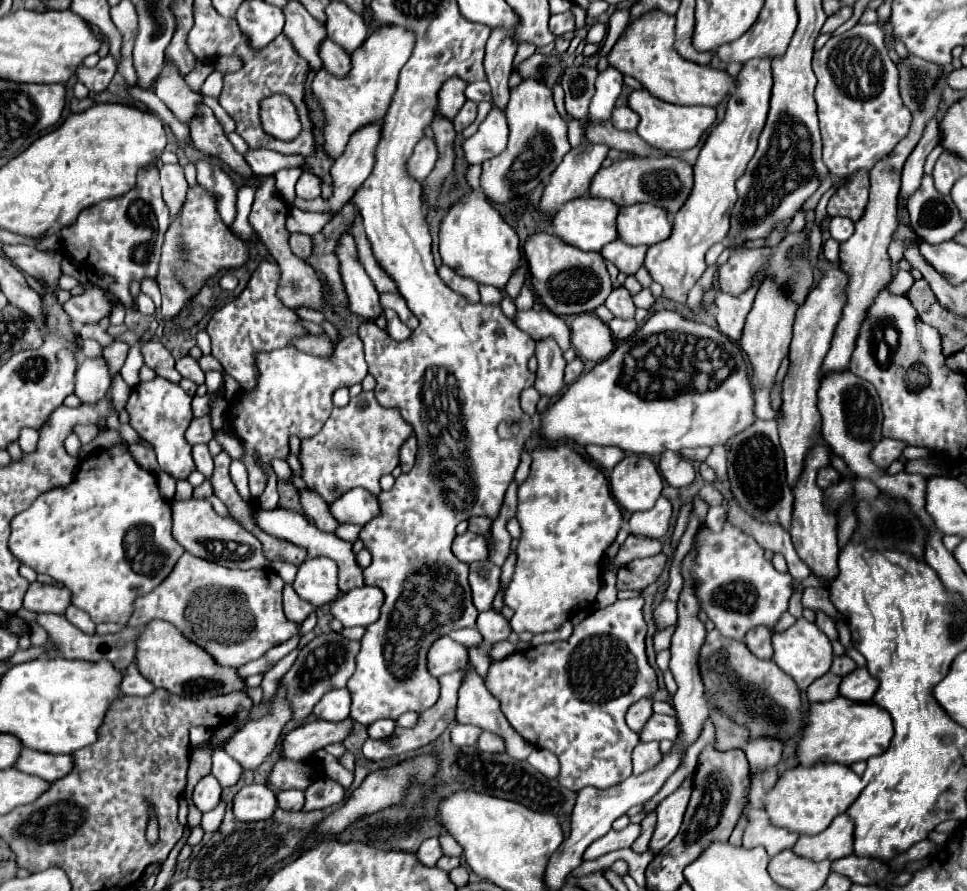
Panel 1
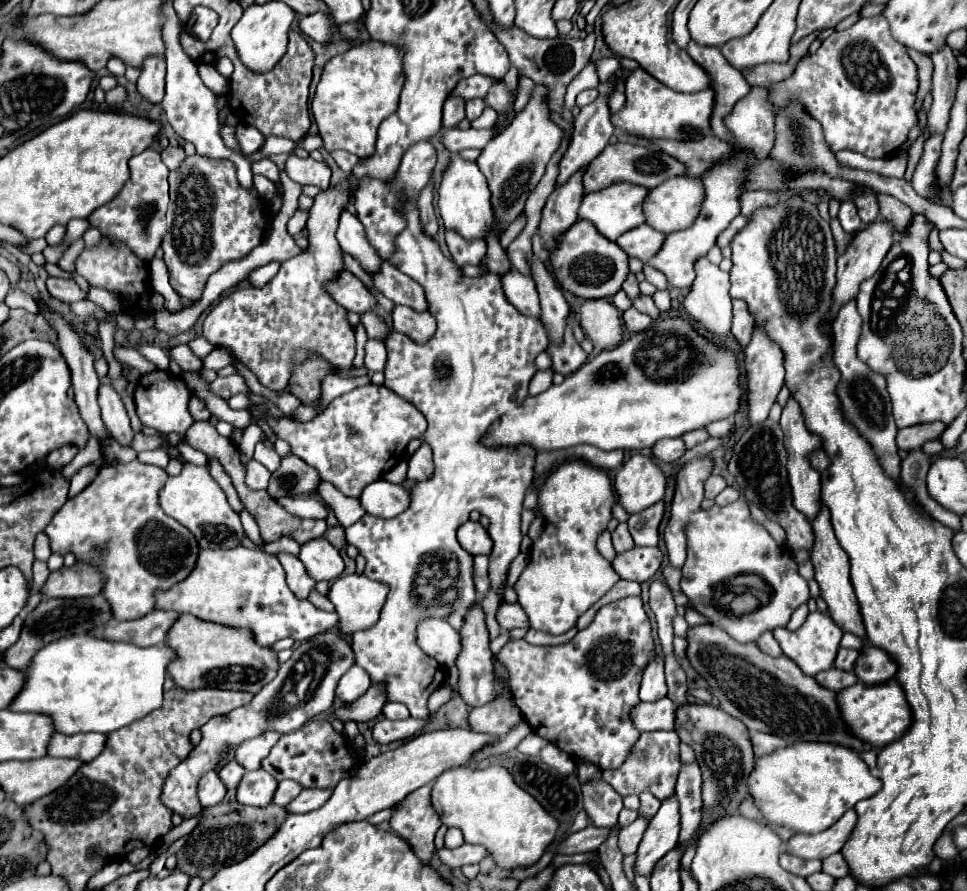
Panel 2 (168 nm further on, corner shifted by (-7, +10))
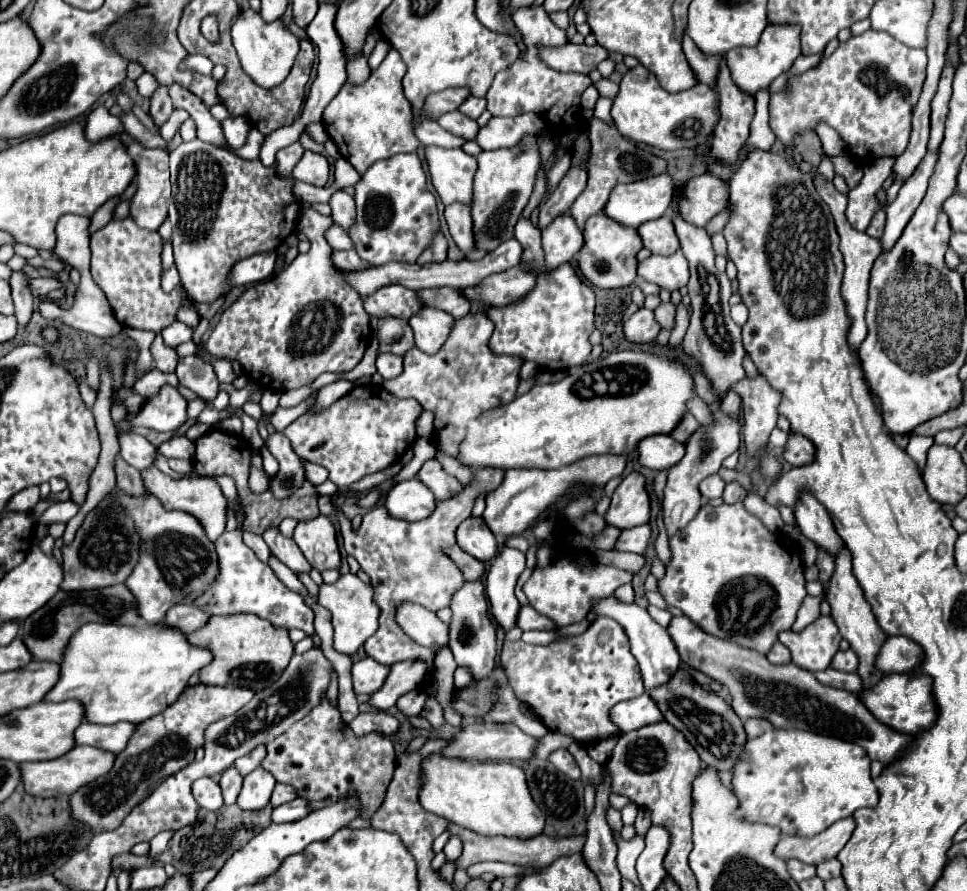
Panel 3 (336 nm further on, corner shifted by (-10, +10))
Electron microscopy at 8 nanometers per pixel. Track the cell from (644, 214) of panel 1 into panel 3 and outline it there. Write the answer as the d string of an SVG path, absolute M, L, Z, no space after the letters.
M701 174L685 182L681 190L679 214L693 226L705 226L715 214L725 210L729 204L729 184L711 176Z

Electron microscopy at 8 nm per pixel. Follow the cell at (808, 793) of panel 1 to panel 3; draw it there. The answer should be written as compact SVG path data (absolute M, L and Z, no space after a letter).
M771 730L755 740L747 740L743 754L733 770L733 790L739 798L739 810L747 820L761 820L769 826L779 826L789 836L815 836L833 822L851 816L859 808L875 806L879 790L869 774L871 760L861 746L839 738L811 734L805 730Z

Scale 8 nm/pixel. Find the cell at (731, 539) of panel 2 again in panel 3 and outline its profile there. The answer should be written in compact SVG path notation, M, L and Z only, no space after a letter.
M741 502L731 506L721 504L717 508L709 504L701 506L695 520L679 530L675 538L669 540L669 546L673 558L665 568L665 578L659 580L661 596L669 606L679 608L691 618L701 630L765 654L777 642L777 634L793 626L797 610L807 596L801 548L789 536L785 536L785 544L781 544L781 536L769 532Z

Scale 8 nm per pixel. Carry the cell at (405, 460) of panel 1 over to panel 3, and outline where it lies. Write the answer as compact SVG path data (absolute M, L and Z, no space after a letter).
M431 458L423 464L423 468L419 470L417 478L435 494L437 500L443 500L443 498L451 498L455 496L455 492L461 490L461 484L457 482L455 476L447 474L443 470L443 466L439 464L437 458Z

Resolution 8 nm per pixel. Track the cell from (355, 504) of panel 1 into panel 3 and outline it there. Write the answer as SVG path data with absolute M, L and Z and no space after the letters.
M413 478L395 484L385 494L383 506L393 518L415 522L427 518L431 510L435 510L435 496L431 494L431 490L427 490L421 480Z

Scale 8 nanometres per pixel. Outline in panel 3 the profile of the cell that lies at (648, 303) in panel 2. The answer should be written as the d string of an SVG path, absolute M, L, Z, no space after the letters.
M661 302L655 310L655 320L663 326L663 328L673 328L675 326L675 306L673 304L665 304Z

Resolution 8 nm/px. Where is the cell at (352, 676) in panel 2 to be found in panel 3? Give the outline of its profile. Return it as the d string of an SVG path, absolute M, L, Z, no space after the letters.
M371 658L357 660L351 668L355 694L373 694L373 692L377 692L383 686L389 670L391 670L389 666L379 666L379 662L375 662Z

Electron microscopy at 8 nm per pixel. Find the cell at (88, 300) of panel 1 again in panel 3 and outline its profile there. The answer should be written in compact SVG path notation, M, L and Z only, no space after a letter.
M33 278L31 280L31 292L35 296L47 296L51 290L63 288L63 282L59 282L57 278Z

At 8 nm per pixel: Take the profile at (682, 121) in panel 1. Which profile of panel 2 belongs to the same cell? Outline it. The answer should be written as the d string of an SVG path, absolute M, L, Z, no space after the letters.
M640 66L626 78L624 110L610 116L614 128L644 140L696 140L710 134L710 116L714 108L714 90L706 88L694 94L670 90Z

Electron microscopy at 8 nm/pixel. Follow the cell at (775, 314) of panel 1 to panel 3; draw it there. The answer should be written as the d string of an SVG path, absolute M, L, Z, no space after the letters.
M763 374L755 378L743 378L731 386L741 396L743 402L743 438L745 448L753 456L755 450L761 450L771 430L777 426L777 408L781 402L781 392L771 388Z

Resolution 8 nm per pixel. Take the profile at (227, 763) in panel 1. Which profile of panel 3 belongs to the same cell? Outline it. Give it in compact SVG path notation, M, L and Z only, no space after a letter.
M235 766L227 768L223 774L221 774L221 788L223 788L223 798L225 798L225 804L235 804L237 796L239 796L239 790L241 790L241 782L243 782L243 776L235 770Z

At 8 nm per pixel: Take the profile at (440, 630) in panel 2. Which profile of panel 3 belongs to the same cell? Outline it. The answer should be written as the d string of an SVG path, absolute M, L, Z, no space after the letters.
M409 602L405 606L399 606L397 624L411 640L435 652L449 644L449 626L443 624L435 612L429 612L419 604Z

